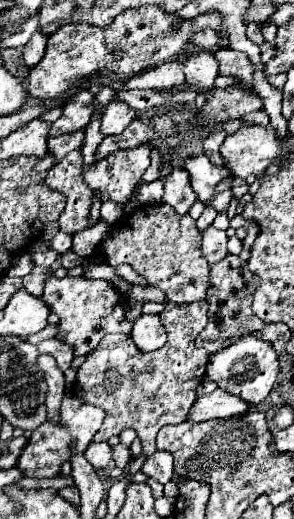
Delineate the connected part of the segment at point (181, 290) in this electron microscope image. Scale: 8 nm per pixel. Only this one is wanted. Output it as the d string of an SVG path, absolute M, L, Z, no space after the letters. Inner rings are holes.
M154 203L140 205L126 213L120 223L110 225L100 243L100 251L112 267L122 263L132 265L152 287L162 289L170 301L196 303L206 299L210 277L210 265L200 253L200 243L202 235L190 215L178 215L166 203Z

